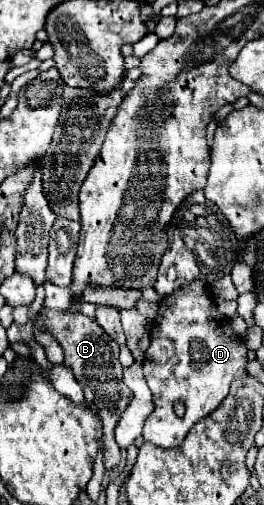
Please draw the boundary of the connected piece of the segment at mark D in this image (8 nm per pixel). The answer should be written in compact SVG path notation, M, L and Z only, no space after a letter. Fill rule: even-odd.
M196 281L196 285L188 285L184 289L178 289L176 293L170 293L168 297L164 297L160 301L160 309L158 309L158 317L154 321L152 333L150 333L150 347L144 355L144 377L146 383L154 395L154 413L152 417L148 417L146 425L144 425L144 441L160 445L164 449L172 449L172 447L180 447L184 437L190 433L190 429L204 417L208 417L228 395L230 383L234 379L246 377L246 345L242 339L238 339L234 335L234 331L228 325L228 319L218 313L214 299L206 293L206 285L202 281ZM182 401L186 405L186 415L182 419L176 417L174 413L174 403Z

